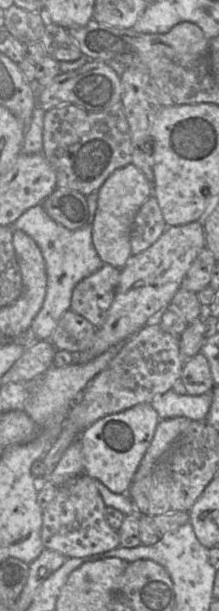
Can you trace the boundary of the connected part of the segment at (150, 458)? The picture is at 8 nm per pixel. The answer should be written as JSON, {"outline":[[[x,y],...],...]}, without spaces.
{"outline":[[[186,417],[159,420],[153,439],[140,462],[133,481],[139,481],[151,474],[157,461],[190,423],[191,420]]]}

